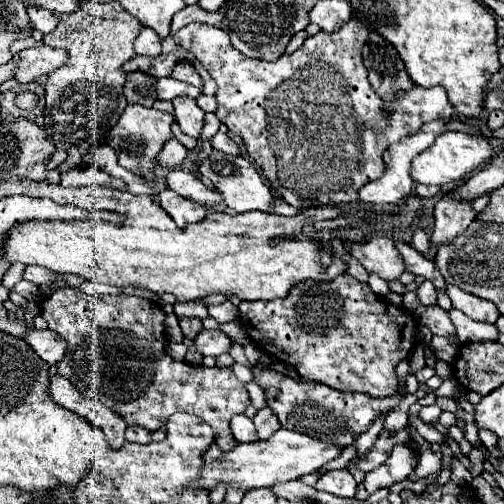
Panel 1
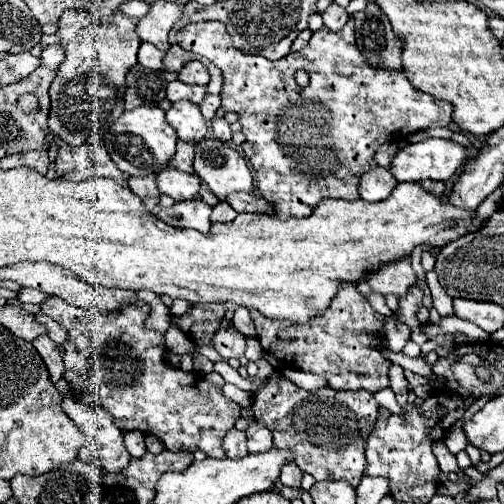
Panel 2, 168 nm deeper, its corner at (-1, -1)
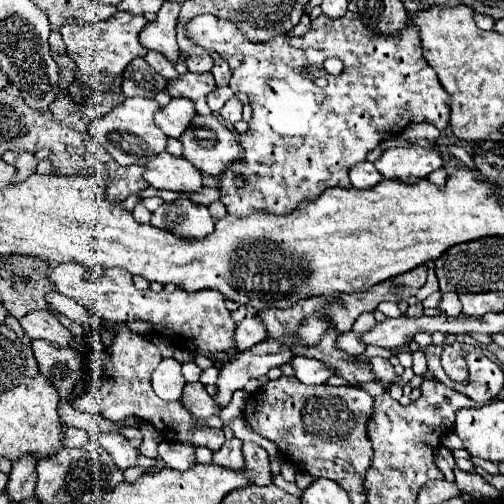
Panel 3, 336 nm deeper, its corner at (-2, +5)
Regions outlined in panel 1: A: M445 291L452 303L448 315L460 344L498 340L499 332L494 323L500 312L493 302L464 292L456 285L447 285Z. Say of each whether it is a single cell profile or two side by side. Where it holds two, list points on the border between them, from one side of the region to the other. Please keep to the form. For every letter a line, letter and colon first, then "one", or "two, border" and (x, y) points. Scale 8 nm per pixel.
A: two, border (452, 307), (461, 310), (471, 319), (493, 324)

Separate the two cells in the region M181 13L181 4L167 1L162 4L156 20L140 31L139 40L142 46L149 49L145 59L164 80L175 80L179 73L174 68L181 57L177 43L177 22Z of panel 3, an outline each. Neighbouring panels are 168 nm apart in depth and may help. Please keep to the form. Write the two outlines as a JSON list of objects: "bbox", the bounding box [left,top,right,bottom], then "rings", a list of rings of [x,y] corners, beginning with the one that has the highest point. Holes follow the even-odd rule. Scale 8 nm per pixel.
[{"bbox":[139,1,181,65],"rings":[[[167,1],[162,4],[156,20],[140,31],[139,40],[146,49],[164,55],[172,65],[181,57],[177,43],[177,22],[181,4]]]},{"bbox":[143,50,179,80],"rings":[[[149,50],[143,59],[152,67],[153,72],[158,73],[164,80],[175,80],[179,76],[172,62],[156,51]]]}]

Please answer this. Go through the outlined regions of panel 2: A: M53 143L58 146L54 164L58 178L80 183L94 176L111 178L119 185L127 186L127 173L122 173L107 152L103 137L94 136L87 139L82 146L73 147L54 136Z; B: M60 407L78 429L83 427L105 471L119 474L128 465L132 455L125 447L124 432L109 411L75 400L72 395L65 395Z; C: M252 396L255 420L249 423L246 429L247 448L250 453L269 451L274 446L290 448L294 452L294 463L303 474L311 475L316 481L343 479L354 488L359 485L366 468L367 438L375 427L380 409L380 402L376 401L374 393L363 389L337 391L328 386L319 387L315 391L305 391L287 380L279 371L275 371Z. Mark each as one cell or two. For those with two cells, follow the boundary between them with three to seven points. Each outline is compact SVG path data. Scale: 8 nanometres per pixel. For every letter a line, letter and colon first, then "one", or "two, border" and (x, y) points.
A: one
B: one
C: two, border (255, 420), (262, 422), (270, 430), (274, 445)

